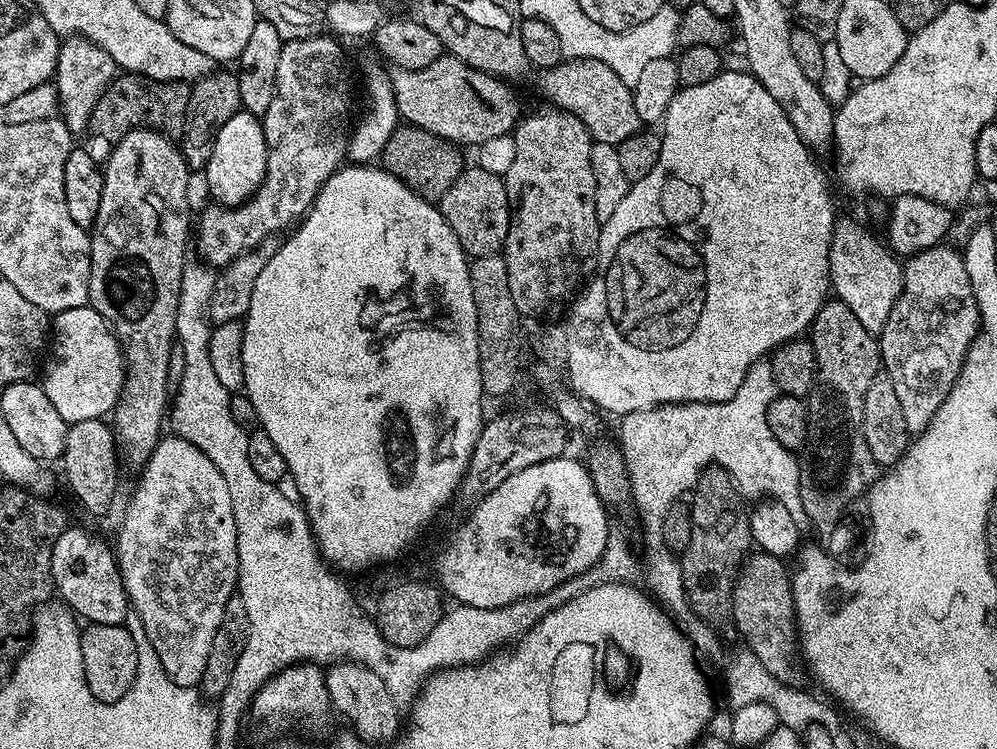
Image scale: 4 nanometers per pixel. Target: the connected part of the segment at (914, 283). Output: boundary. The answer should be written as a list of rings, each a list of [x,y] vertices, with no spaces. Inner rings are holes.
[[[941,242],[907,257],[902,294],[894,302],[894,310],[890,310],[890,318],[886,318],[886,326],[879,332],[878,339],[880,362],[883,371],[888,373],[890,382],[894,382],[894,390],[902,406],[902,418],[906,418],[909,433],[923,432],[934,418],[938,406],[942,406],[942,402],[950,394],[979,331],[980,311],[974,298],[970,274],[966,274],[963,255],[956,248]]]

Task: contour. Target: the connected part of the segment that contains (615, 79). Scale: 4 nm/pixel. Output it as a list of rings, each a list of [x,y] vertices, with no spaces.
[[[568,58],[556,64],[552,68],[545,68],[539,73],[540,92],[545,96],[547,103],[554,108],[561,108],[578,118],[582,126],[591,134],[597,144],[620,144],[626,138],[630,138],[635,132],[641,131],[642,125],[638,118],[638,110],[634,110],[634,98],[629,85],[624,84],[618,76],[602,61],[580,60]]]

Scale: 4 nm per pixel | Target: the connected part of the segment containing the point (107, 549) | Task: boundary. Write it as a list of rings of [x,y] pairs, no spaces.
[[[65,528],[58,542],[54,542],[52,583],[59,599],[67,604],[81,621],[114,626],[124,623],[130,611],[130,601],[122,582],[115,551],[107,539],[101,539],[84,528]]]

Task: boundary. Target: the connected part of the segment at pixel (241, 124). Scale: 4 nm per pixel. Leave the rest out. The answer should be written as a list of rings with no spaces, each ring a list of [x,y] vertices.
[[[243,110],[236,112],[234,118],[218,130],[214,150],[210,150],[210,162],[202,169],[208,192],[213,196],[211,199],[225,206],[246,203],[264,181],[267,161],[268,147],[261,117]]]

